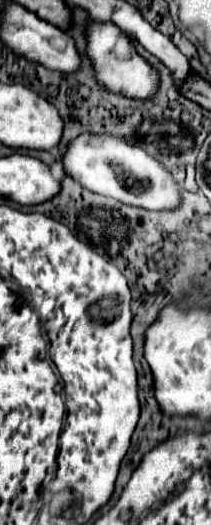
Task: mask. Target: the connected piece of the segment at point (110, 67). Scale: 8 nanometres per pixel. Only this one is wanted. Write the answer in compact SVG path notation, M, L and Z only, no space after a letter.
M93 20L85 28L85 36L87 36L87 58L91 60L91 66L93 66L93 72L95 72L95 80L107 92L113 92L113 94L119 94L119 96L125 96L125 98L131 98L131 100L141 100L141 102L153 100L155 94L157 94L157 90L159 90L159 84L161 84L159 72L143 56L139 56L137 50L133 50L133 58L131 60L117 62L111 56L111 48L115 44L117 34L119 34L119 28L113 22Z

